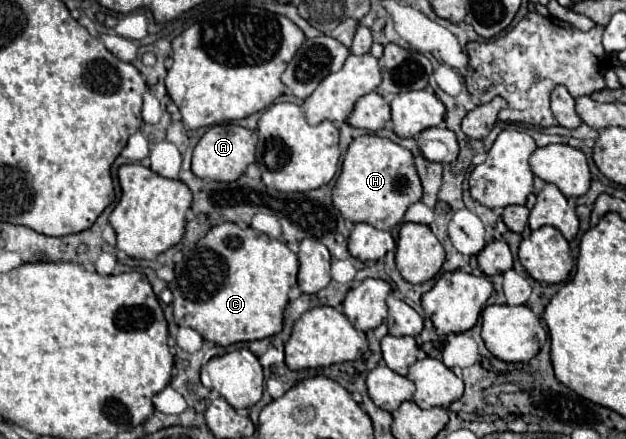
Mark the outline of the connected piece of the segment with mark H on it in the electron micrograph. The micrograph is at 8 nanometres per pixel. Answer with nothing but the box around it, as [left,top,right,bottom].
[332,136,422,230]

